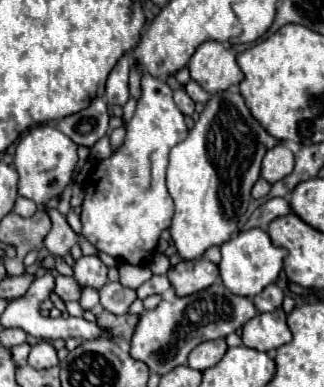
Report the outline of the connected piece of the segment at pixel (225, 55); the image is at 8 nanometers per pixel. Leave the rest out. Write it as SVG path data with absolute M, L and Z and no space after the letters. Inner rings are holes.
M206 41L188 63L192 79L208 93L222 93L242 83L244 75L236 63L234 49L218 41Z

